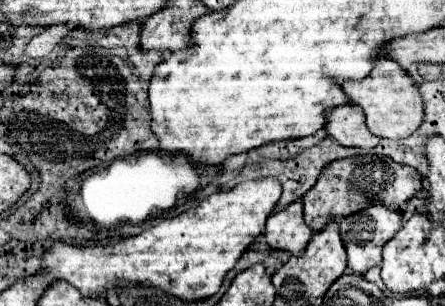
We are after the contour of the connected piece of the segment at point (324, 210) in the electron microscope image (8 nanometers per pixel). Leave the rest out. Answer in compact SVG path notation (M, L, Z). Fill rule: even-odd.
M337 159L329 167L325 167L319 175L319 181L311 191L307 191L301 199L305 207L305 223L317 233L321 231L329 221L337 217L353 215L365 205L385 205L389 209L399 209L405 205L411 197L415 197L423 187L423 177L407 167L399 165L391 159L381 159L375 163L355 163L355 159Z

